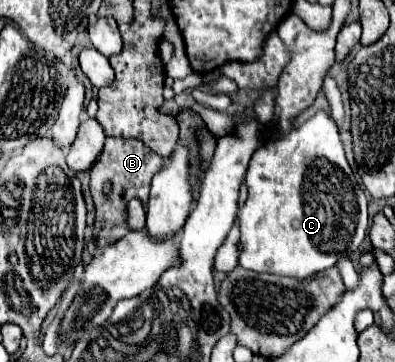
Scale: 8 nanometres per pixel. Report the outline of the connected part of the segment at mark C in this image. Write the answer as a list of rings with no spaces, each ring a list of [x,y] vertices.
[[[318,111],[302,127],[292,129],[288,135],[284,135],[278,141],[262,145],[250,161],[250,167],[246,171],[246,185],[248,185],[248,197],[246,197],[244,207],[240,209],[240,265],[244,269],[258,271],[258,273],[266,271],[266,273],[274,273],[274,275],[290,275],[290,277],[306,279],[306,277],[312,277],[314,273],[330,269],[332,265],[336,265],[336,261],[340,257],[352,255],[366,237],[366,231],[368,231],[368,201],[366,201],[366,195],[362,193],[362,189],[358,187],[358,183],[354,179],[354,173],[352,173],[352,169],[350,169],[350,165],[344,157],[338,125],[332,119],[330,111]]]

